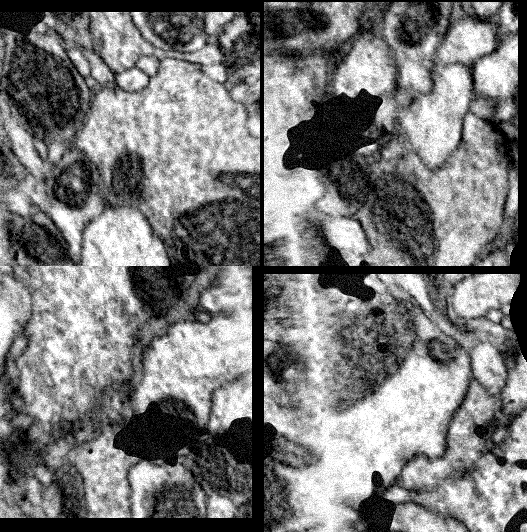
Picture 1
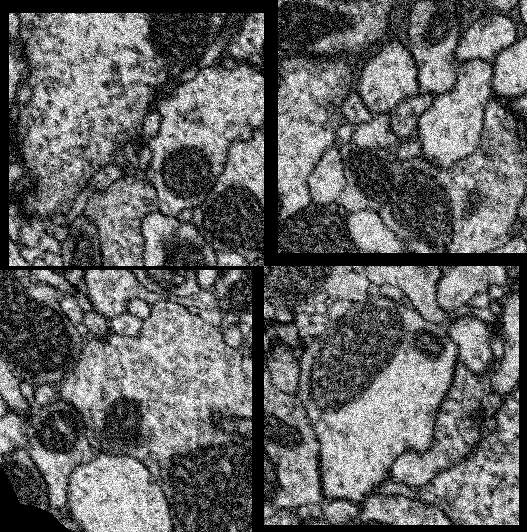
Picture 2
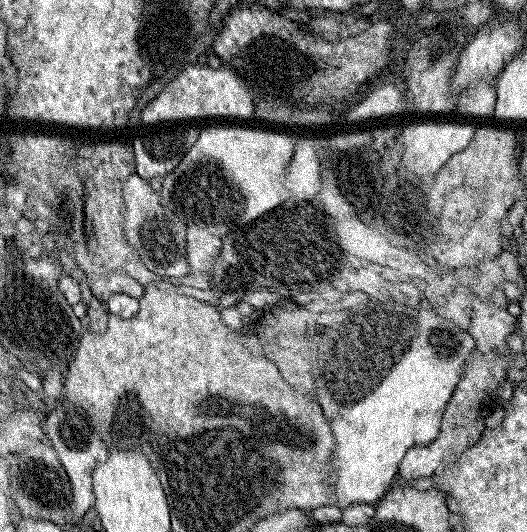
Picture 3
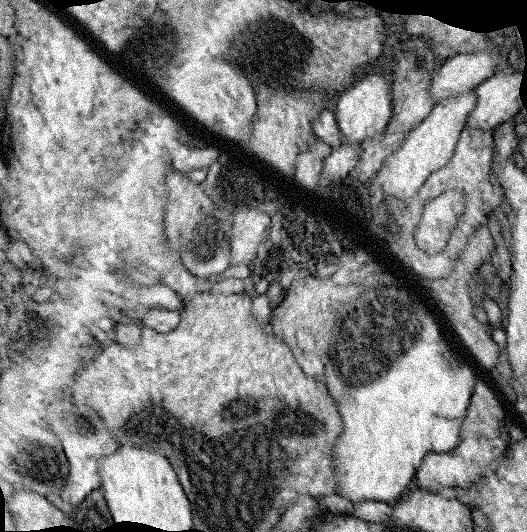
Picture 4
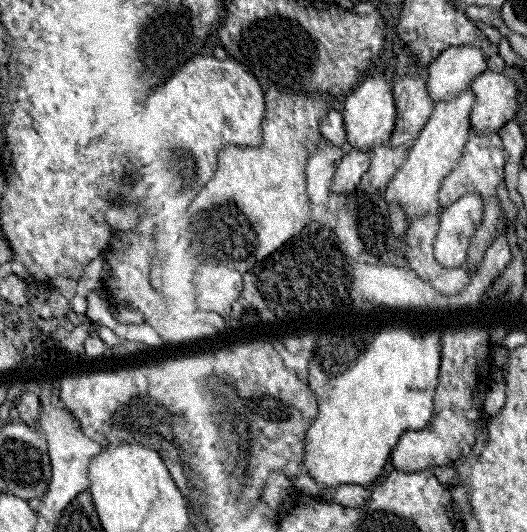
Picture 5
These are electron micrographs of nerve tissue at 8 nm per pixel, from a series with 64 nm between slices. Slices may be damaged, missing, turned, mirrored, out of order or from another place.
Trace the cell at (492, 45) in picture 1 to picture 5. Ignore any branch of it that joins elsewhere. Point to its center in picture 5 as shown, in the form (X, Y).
(446, 79)

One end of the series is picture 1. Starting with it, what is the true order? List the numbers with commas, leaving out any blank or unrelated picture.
1, 2, 3, 4, 5

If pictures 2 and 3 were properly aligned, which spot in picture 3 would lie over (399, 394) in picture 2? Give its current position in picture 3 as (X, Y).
(414, 387)

